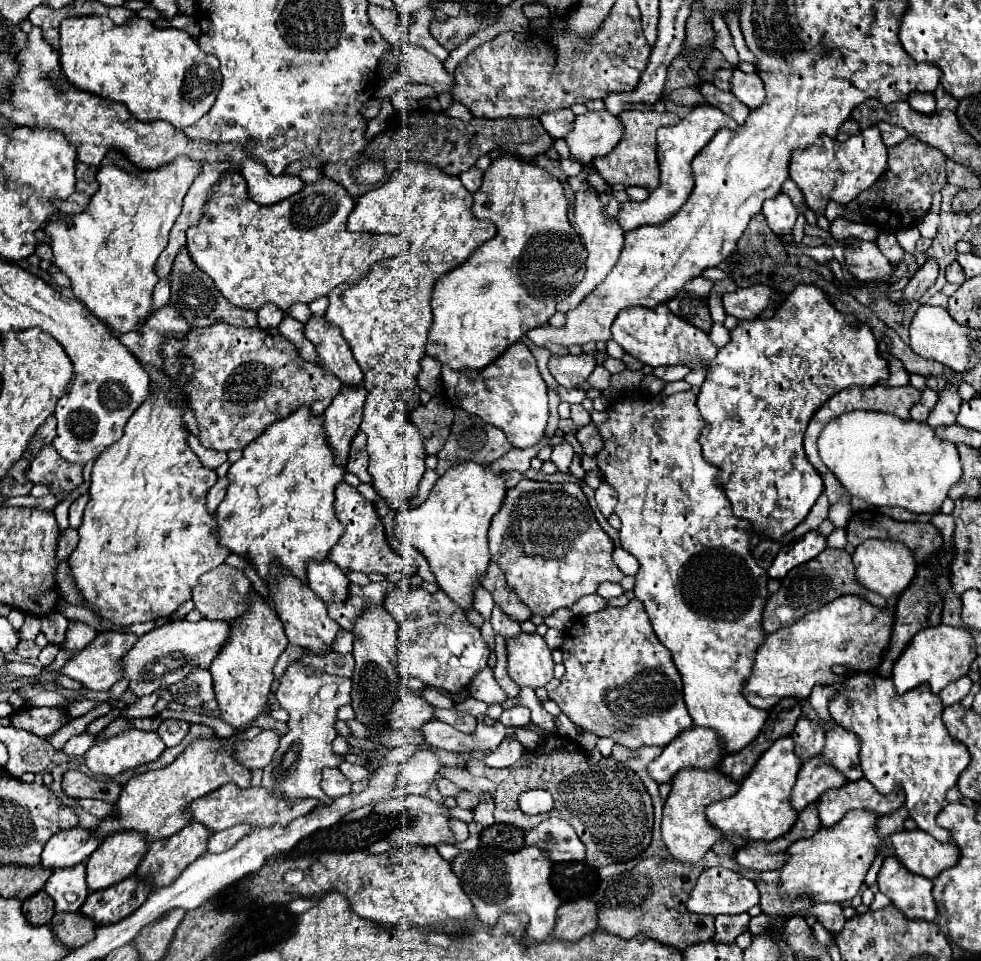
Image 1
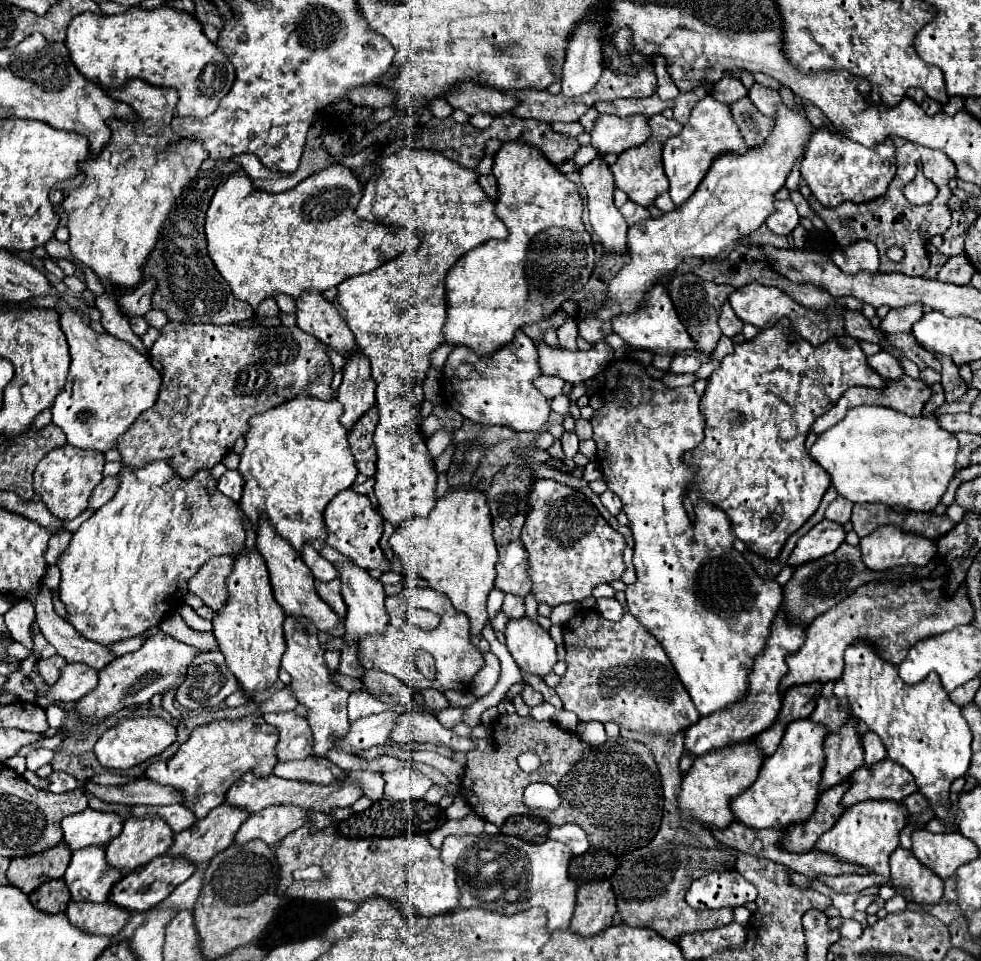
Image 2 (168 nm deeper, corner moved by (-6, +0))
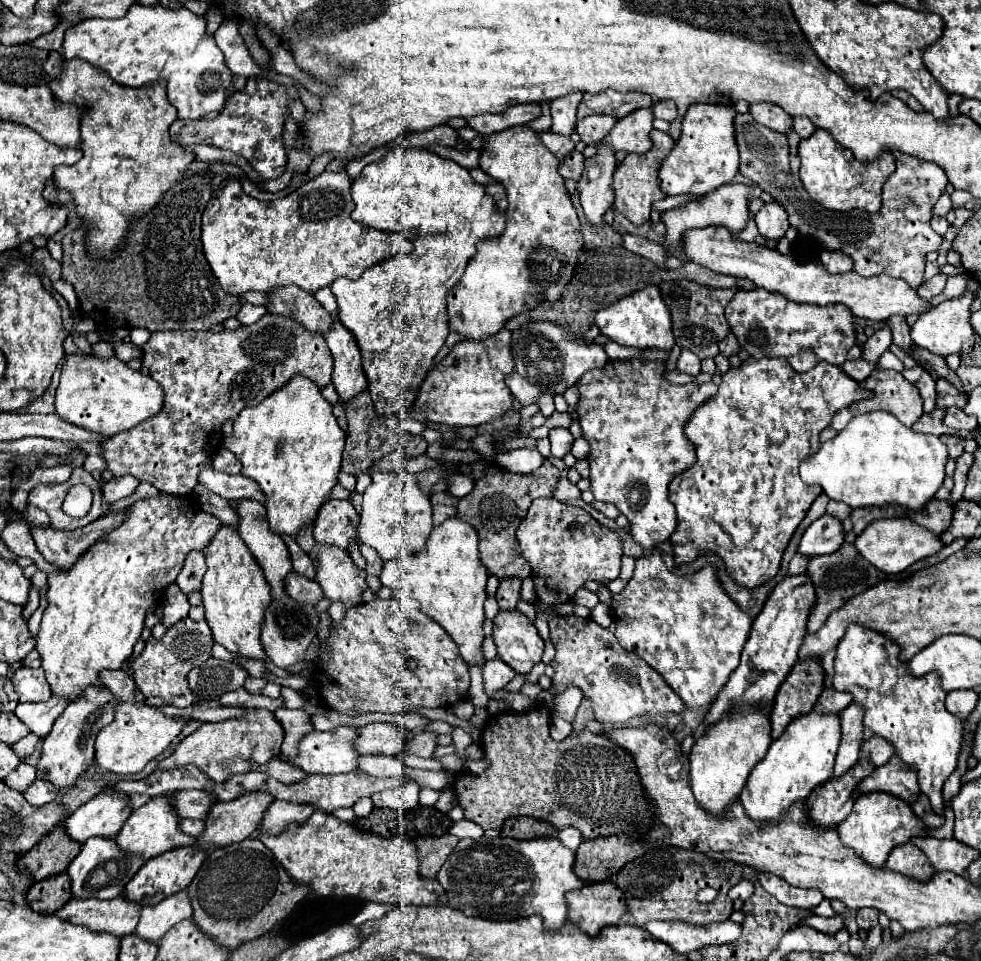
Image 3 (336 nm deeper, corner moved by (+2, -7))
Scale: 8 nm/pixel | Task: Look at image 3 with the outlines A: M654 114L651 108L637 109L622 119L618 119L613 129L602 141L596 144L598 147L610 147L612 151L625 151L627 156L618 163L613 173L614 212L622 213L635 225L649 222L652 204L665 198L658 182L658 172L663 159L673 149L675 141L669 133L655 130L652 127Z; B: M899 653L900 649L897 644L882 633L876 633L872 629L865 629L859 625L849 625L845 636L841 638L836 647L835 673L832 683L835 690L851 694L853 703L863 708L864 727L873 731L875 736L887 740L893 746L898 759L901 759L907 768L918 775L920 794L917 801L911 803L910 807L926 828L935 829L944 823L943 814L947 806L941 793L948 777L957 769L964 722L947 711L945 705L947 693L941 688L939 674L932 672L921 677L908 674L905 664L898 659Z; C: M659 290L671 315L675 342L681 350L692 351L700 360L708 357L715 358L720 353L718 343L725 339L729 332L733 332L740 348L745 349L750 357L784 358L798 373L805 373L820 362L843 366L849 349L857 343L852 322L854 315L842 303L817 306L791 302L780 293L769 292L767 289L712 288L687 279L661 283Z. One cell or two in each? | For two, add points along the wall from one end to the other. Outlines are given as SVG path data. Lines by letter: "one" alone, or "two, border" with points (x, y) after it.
A: two, border (653, 128), (649, 134), (652, 143), (650, 148), (642, 153), (628, 153)
B: two, border (920, 794), (924, 794), (928, 798), (929, 807), (936, 814), (942, 815)
C: two, border (738, 289), (723, 310), (723, 315), (730, 331)

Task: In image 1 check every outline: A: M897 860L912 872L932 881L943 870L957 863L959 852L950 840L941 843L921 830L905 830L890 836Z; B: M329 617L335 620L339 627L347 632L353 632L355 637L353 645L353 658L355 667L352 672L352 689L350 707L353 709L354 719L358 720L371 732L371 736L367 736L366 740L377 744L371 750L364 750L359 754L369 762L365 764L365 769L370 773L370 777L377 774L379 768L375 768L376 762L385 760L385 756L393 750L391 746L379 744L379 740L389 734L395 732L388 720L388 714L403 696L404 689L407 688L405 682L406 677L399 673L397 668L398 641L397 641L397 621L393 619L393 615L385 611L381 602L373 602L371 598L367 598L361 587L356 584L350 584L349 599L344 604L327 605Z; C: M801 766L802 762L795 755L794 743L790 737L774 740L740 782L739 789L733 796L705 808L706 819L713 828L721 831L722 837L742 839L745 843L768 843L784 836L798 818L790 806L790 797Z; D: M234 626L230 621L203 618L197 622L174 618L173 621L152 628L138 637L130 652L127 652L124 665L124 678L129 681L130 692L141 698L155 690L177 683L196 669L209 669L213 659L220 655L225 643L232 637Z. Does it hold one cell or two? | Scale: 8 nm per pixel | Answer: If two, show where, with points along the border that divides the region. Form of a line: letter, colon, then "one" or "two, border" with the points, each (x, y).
A: one
B: two, border (381, 605), (370, 606), (356, 620), (353, 631)
C: one
D: one

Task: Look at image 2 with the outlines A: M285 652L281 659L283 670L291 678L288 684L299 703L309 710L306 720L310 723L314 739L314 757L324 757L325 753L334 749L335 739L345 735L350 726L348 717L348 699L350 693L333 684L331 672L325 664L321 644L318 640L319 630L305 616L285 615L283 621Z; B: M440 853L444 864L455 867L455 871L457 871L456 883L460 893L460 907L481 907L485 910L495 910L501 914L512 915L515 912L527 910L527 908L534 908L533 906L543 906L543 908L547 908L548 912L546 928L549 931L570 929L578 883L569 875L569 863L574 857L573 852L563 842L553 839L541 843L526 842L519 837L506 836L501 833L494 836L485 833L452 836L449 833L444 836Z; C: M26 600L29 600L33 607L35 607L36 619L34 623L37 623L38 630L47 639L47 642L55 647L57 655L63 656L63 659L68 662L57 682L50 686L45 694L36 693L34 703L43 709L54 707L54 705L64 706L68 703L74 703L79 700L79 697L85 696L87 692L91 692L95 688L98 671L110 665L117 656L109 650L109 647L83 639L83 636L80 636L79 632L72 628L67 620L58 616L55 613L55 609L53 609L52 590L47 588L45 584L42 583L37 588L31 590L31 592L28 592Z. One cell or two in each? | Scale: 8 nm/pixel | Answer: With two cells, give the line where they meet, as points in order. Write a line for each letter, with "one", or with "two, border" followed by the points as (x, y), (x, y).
A: one
B: one
C: two, border (68, 663), (84, 663), (97, 671)

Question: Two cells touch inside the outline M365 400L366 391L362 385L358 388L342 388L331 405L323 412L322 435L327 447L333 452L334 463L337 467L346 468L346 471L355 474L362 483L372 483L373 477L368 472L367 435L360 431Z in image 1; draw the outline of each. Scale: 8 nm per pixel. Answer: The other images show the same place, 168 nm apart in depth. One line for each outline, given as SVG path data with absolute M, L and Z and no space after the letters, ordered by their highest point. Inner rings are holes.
M362 385L358 388L342 388L323 412L322 435L333 452L337 467L347 467L352 440L360 432L365 400L366 391Z
M362 431L358 432L351 443L346 471L355 474L362 483L372 483L373 477L368 472L368 453L366 443L367 435Z

